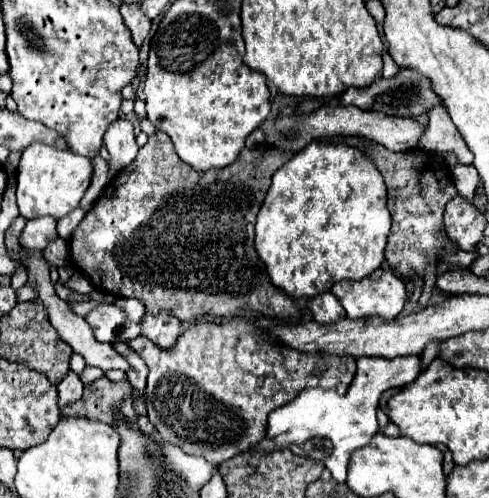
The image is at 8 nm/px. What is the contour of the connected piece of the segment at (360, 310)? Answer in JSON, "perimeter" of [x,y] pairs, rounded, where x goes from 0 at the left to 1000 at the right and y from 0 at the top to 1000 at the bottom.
{"perimeter":[[[773,538],[761,546],[761,554],[748,554],[732,566],[720,562],[695,562],[679,574],[679,590],[695,602],[695,610],[703,614],[712,639],[753,639],[753,635],[777,635],[777,639],[810,639],[822,618],[826,618],[826,602],[830,602],[830,578],[826,566],[798,542],[798,538]]]}

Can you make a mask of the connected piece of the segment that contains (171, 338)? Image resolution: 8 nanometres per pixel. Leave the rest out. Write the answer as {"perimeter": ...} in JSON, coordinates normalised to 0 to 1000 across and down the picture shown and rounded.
{"perimeter":[[[344,627],[319,631],[319,635],[294,631],[290,651],[294,651],[290,671],[327,699],[348,699],[360,687],[372,659],[372,647]]]}

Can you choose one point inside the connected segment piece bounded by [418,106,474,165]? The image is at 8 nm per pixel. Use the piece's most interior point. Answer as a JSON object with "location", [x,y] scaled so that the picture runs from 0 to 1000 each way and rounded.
{"location":[900,269]}

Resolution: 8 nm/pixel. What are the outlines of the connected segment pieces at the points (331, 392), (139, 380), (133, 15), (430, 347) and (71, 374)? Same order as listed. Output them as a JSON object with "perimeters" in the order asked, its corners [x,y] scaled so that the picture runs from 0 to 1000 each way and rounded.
{"perimeters":[[[[736,715],[728,727],[732,727],[732,747],[708,791],[695,793],[683,781],[663,781],[658,775],[622,779],[597,807],[556,823],[556,831],[548,835],[544,880],[536,880],[532,892],[515,896],[507,908],[528,908],[532,916],[548,916],[552,908],[573,904],[581,896],[597,896],[597,892],[618,896],[634,880],[671,880],[683,900],[675,916],[663,920],[663,936],[679,948],[687,968],[703,968],[708,932],[720,904],[748,896],[761,871],[773,867],[769,819],[773,819],[777,791],[793,779],[830,775],[847,767],[863,747],[859,715],[814,715],[802,723]]],[[[262,699],[262,711],[254,711],[254,719],[258,719],[262,731],[266,731],[266,743],[258,743],[262,767],[270,771],[270,779],[274,779],[278,791],[294,791],[294,779],[299,779],[299,751],[303,751],[299,727],[294,727],[274,703],[266,703],[266,699]]],[[[249,8],[245,24],[254,32],[254,48],[266,56],[274,88],[286,92],[307,64],[307,36],[286,20],[286,8]]],[[[890,683],[877,689],[863,707],[863,741],[869,743],[879,729],[896,717],[900,685]]],[[[139,743],[139,751],[119,767],[119,803],[123,803],[123,815],[135,815],[139,807],[151,807],[164,799],[168,791],[168,763],[164,755],[151,747],[151,743]]]]}

